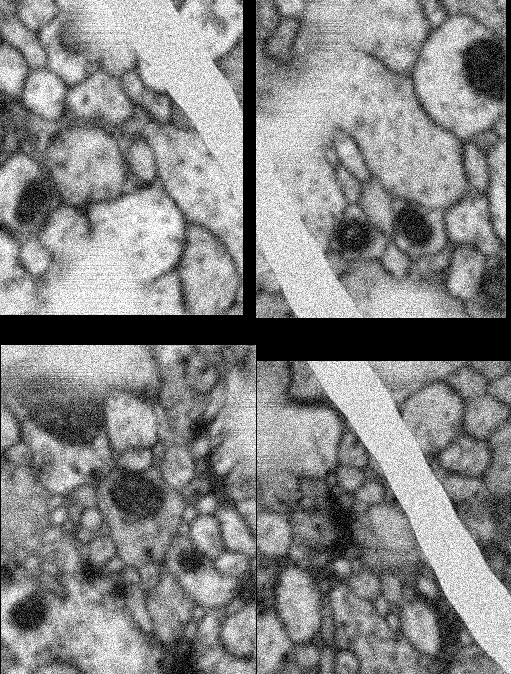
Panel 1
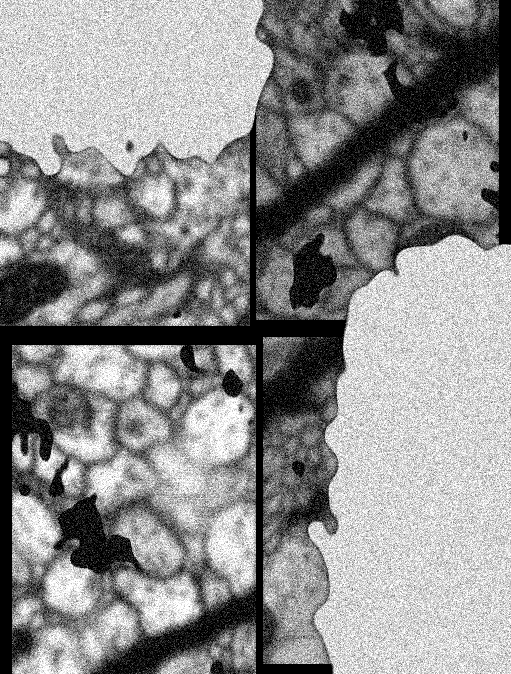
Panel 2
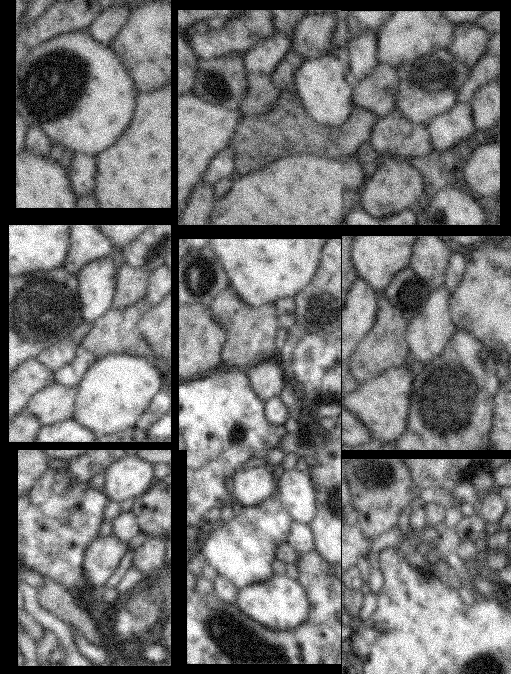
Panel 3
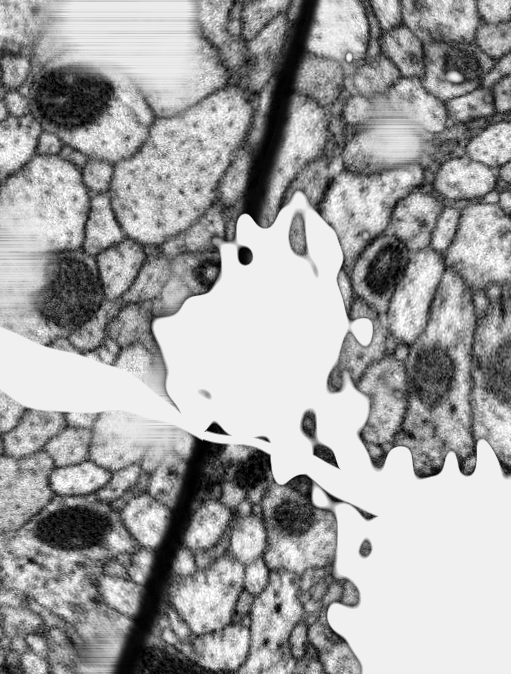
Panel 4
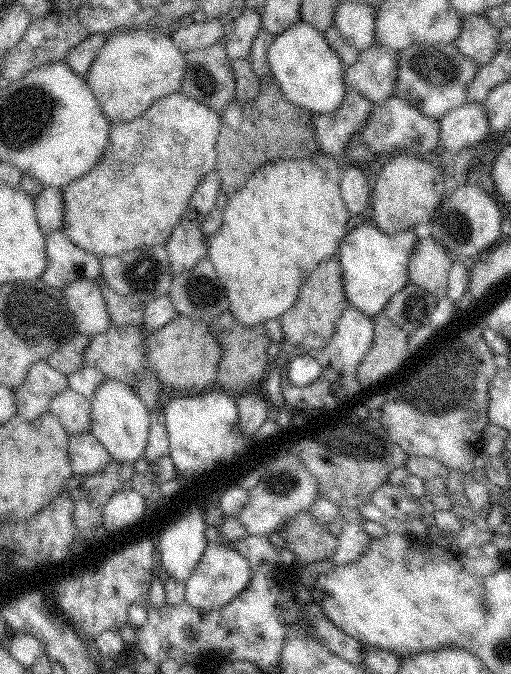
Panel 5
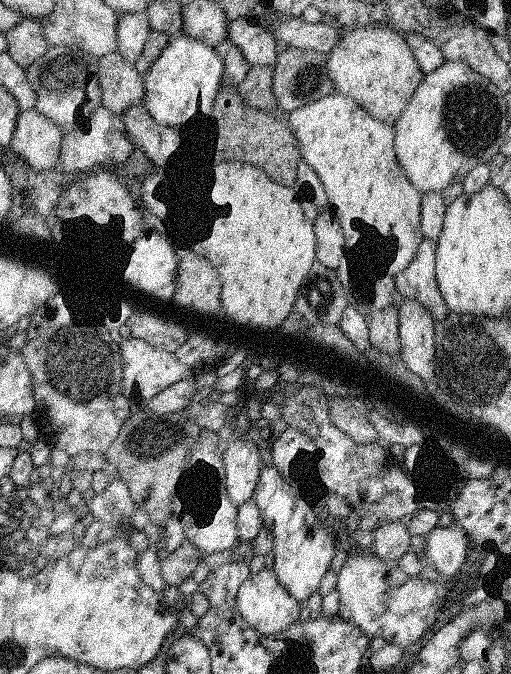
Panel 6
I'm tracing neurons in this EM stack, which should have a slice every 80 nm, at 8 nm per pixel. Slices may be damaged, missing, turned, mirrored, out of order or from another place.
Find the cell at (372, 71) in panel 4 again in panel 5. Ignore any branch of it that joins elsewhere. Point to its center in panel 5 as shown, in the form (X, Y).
(331, 134)

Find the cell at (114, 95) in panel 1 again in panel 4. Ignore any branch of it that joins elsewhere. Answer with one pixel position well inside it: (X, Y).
(411, 100)

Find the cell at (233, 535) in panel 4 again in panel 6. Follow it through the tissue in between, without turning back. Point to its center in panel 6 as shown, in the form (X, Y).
(242, 466)

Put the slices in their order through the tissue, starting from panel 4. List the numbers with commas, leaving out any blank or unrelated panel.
4, 2, 3, 6, 5, 1

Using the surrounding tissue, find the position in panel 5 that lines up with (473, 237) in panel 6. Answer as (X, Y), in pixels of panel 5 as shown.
(4, 224)

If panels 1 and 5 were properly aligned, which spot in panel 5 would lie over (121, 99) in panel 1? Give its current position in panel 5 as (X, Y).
(364, 124)

